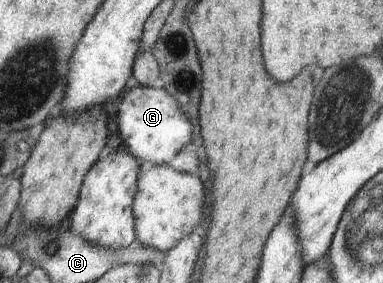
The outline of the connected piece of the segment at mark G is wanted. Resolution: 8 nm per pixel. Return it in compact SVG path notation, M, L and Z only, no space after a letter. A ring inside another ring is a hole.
M139 85L126 92L118 105L117 123L123 148L146 165L166 165L192 142L192 126L179 102L162 88Z

